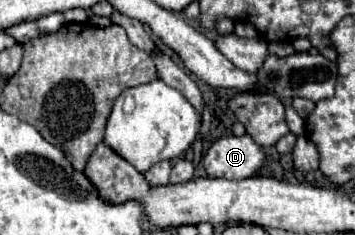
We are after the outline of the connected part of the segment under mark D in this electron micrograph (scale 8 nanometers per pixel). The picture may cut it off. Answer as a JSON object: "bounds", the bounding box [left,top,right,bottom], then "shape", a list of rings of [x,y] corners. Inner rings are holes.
{"bounds":[203,135,265,179],"shape":[[[251,135],[221,137],[209,147],[209,157],[203,159],[203,167],[209,177],[247,179],[265,163],[265,153]]]}

